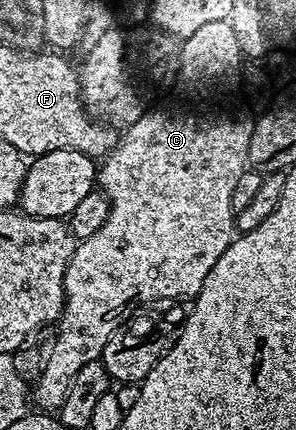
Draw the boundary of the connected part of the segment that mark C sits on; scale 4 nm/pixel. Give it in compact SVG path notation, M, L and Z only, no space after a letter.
M227 20L209 22L205 26L201 26L201 30L189 34L189 38L182 41L181 47L183 49L179 52L179 64L177 60L179 85L175 88L175 100L169 101L164 108L152 107L144 112L141 118L137 118L137 122L126 125L124 132L127 133L124 136L122 133L118 137L115 147L98 165L97 184L103 195L107 197L111 209L109 218L105 218L105 226L101 226L101 230L97 230L97 234L93 234L93 238L85 238L76 243L73 258L67 263L63 283L63 315L57 321L59 333L56 334L55 341L51 344L51 353L46 353L40 376L33 383L34 407L48 414L58 413L60 406L69 395L69 386L73 386L73 378L77 378L77 370L81 370L81 366L102 357L109 338L113 338L113 334L132 312L160 302L179 302L187 298L183 296L188 296L188 298L198 296L209 270L213 270L213 266L217 266L217 258L221 258L221 254L225 254L225 250L232 242L236 214L233 210L233 189L237 186L237 178L241 178L241 174L248 171L249 168L247 155L253 125L252 117L247 117L247 112L243 109L244 97L241 95L241 65L244 63L245 57L237 46L233 26L229 26Z

